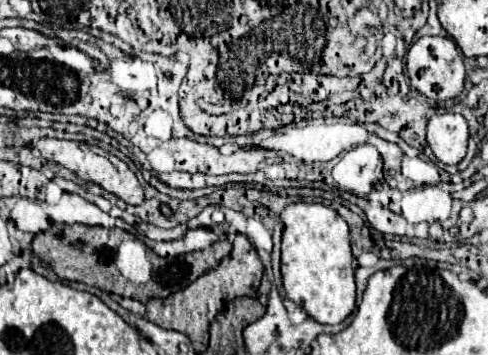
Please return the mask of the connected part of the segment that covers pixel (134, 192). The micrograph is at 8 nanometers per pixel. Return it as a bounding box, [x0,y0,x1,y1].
[33,137,143,205]

